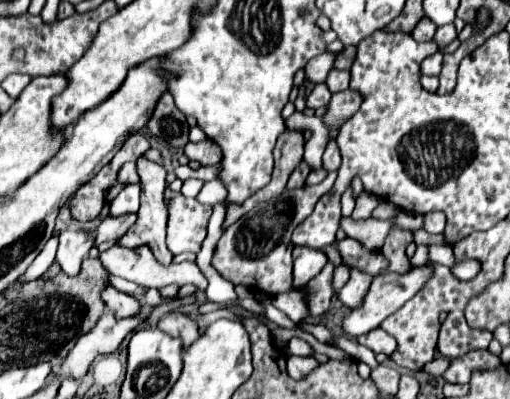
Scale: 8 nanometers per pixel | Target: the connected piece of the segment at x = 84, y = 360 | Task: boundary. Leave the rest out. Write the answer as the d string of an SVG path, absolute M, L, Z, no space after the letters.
M107 310L99 322L95 324L95 328L87 334L83 334L75 348L67 354L67 358L61 364L55 364L51 368L51 374L57 378L75 378L81 380L89 368L89 364L93 362L93 358L97 354L109 354L115 352L119 348L119 344L123 342L123 338L135 330L143 320L147 318L145 312L141 312L135 318L117 322L113 318L113 312Z

